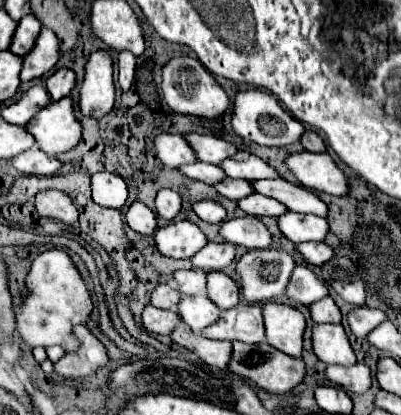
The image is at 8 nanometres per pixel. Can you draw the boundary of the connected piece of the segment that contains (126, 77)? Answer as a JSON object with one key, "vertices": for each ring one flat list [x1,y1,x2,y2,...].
{"vertices":[[121,51,119,53,119,61,117,61,117,69,119,69,119,85,123,91,131,89,133,77,135,77,135,55,131,55,131,51]]}

